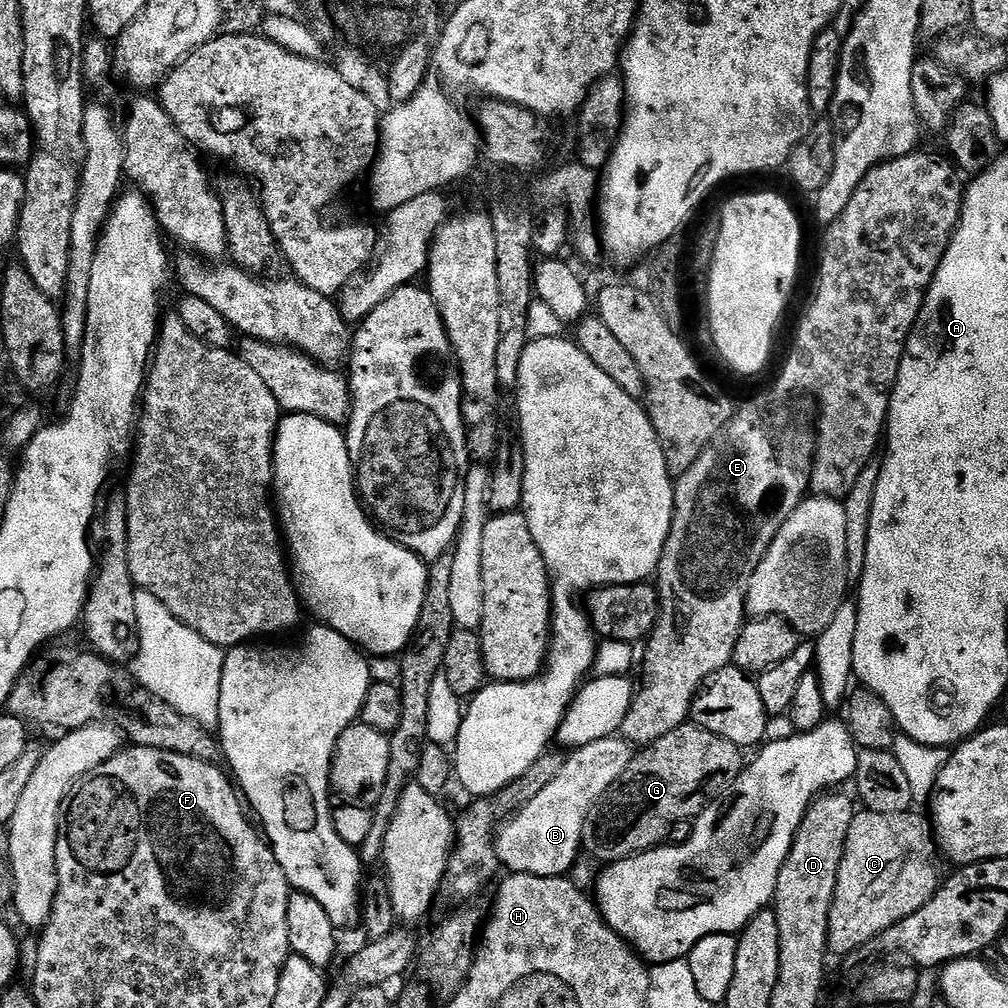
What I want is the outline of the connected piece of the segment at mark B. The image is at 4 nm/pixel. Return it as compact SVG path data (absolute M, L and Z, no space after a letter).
M619 735L607 736L575 749L565 759L562 770L558 770L558 776L550 782L550 786L545 786L539 794L534 794L526 806L522 806L519 812L499 825L496 833L496 857L500 859L501 865L508 868L509 873L521 872L535 876L563 876L571 873L578 860L576 855L581 855L582 852L582 830L586 814L594 802L602 798L604 791L624 773L626 766L630 766L633 755L633 745Z

